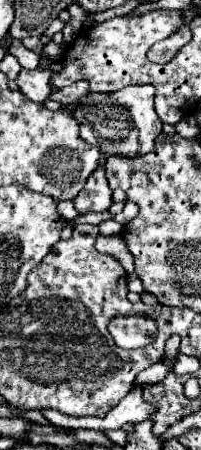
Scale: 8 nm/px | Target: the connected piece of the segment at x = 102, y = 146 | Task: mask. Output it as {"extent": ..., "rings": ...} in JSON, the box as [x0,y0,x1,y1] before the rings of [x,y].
{"extent":[74,87,162,157],"rings":[[[126,87],[114,93],[88,93],[76,105],[74,119],[80,125],[80,137],[100,149],[104,157],[138,157],[154,151],[154,141],[162,133],[162,121],[154,111],[154,87]]]}

